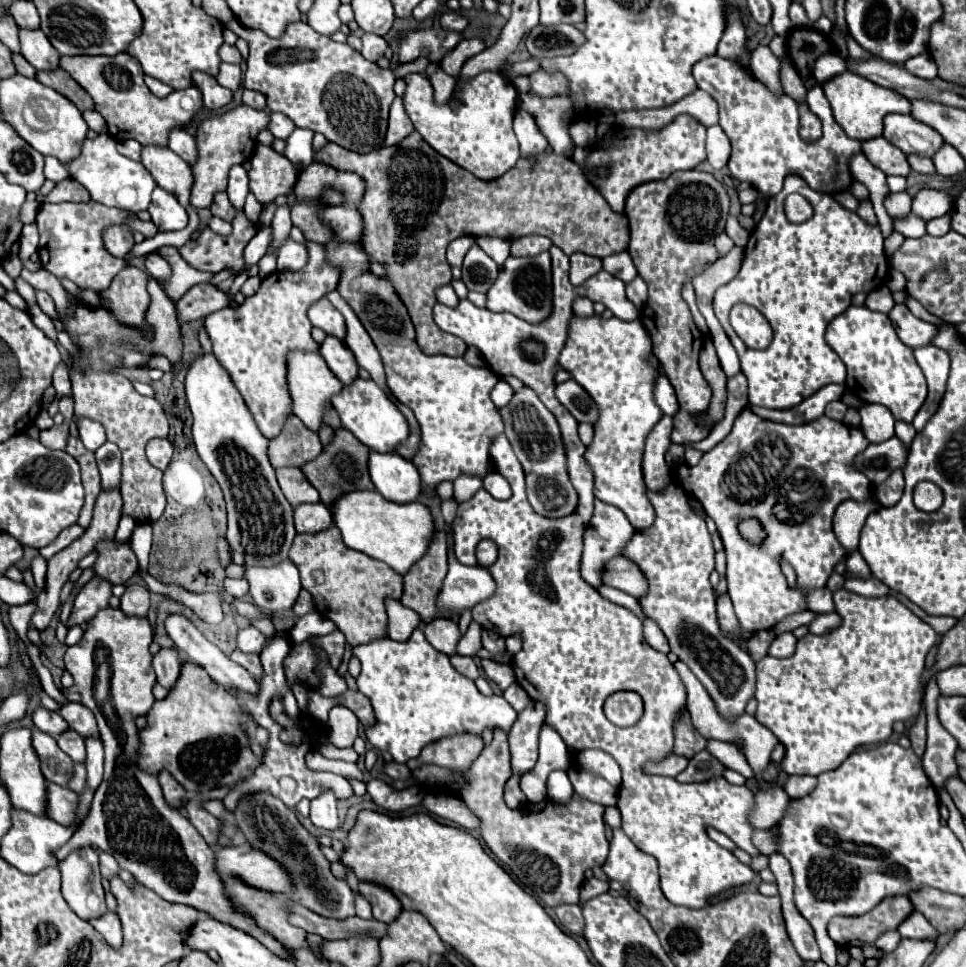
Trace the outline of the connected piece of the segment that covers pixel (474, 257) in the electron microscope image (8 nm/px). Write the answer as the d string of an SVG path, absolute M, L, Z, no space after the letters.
M473 245L467 251L461 279L469 291L485 293L489 285L493 285L493 281L497 279L497 273L499 273L499 265L487 253L481 253L479 245Z

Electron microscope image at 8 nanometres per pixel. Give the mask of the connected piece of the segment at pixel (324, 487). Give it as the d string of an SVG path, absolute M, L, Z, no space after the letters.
M339 427L339 429L335 429L331 443L327 447L323 447L321 457L307 461L301 467L301 471L305 473L307 481L319 491L321 501L327 507L331 507L333 501L347 491L373 489L373 483L371 483L371 477L369 477L369 471L367 471L367 459L369 459L369 447L361 445L361 441L357 441L353 437L353 433L349 433L345 427Z

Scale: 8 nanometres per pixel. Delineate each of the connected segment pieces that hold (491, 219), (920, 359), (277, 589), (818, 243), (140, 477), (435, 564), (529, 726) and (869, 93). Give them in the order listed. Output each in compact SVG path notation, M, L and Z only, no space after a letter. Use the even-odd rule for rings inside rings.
M413 131L409 137L405 137L401 143L393 147L381 147L365 155L347 151L337 143L327 143L313 155L313 161L329 165L337 171L357 173L365 181L365 193L357 205L363 217L363 233L359 237L359 243L371 261L377 261L385 267L385 279L393 283L399 299L407 307L409 317L415 325L417 345L425 355L461 357L467 349L467 345L461 339L441 331L435 325L431 313L433 305L437 303L435 289L445 283L451 283L453 279L449 263L445 261L445 249L453 239L463 235L473 235L473 237L491 235L501 239L517 239L535 233L535 235L549 237L553 245L563 249L567 255L581 251L585 255L593 255L599 259L609 257L613 253L621 253L629 245L627 217L611 211L607 201L589 185L579 165L555 151L541 151L529 157L521 157L517 165L509 169L509 173L493 181L481 181L473 173L445 159L433 147L429 147L417 131Z
M925 345L925 347L917 347L913 349L915 361L919 363L919 367L925 373L927 385L929 385L929 395L923 403L923 407L919 409L919 413L915 415L915 429L921 431L925 427L925 423L931 419L931 415L937 411L941 397L945 393L945 385L947 385L947 377L949 377L949 355L933 345Z
M283 559L273 567L245 565L245 579L253 603L263 613L291 609L301 591L299 571L291 559Z
M787 177L783 191L771 197L765 215L751 231L749 243L745 245L745 259L743 259L741 271L727 285L719 287L713 297L715 315L739 355L741 373L747 377L749 403L771 407L771 409L791 409L829 383L845 383L845 365L833 353L833 349L829 349L829 345L825 343L825 329L831 319L835 319L837 315L849 309L851 297L855 293L861 293L861 291L869 293L881 287L887 281L887 277L889 277L889 263L885 259L879 225L869 225L857 213L841 207L831 195L823 195L809 189L809 185L801 181L801 177ZM789 193L801 193L811 203L815 213L809 221L791 223L785 217L783 201Z
M89 369L85 375L71 377L73 399L75 399L75 417L89 417L99 421L107 431L107 441L115 443L121 449L121 495L123 495L123 513L135 517L137 523L153 523L163 515L165 493L161 485L163 473L153 467L145 457L145 445L153 437L167 437L169 423L163 407L157 399L139 395L133 385L121 373L99 373Z
M443 531L433 535L425 555L403 575L403 605L413 609L423 623L441 617L437 595L447 573L447 539Z
M533 701L519 715L513 727L509 729L509 747L513 757L513 771L517 775L533 769L537 763L537 735L541 723L545 721L545 705Z
M843 71L843 73L823 81L821 87L823 87L823 93L825 93L831 109L833 109L835 121L843 127L843 131L851 139L857 139L857 141L867 141L867 139L879 137L881 129L883 129L881 121L883 121L885 115L889 115L889 113L909 113L909 109L911 109L909 99L905 99L901 93L897 93L893 89L879 87L865 77L859 77L853 71Z

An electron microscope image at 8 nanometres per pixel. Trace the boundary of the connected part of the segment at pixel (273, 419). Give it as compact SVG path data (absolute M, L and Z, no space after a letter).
M305 241L305 247L307 247L309 261L301 271L273 271L271 275L263 279L257 295L249 297L243 305L227 307L223 311L215 311L209 317L205 317L205 329L213 341L215 357L233 377L233 383L237 385L241 397L245 399L245 405L251 411L259 431L267 439L273 439L281 433L285 417L287 413L291 413L289 391L285 389L285 355L293 349L305 349L305 351L319 349L319 345L311 337L311 321L307 319L307 307L313 301L319 301L321 297L325 297L325 293L335 291L341 277L341 271L327 261L327 255L323 253L325 247L313 241Z

